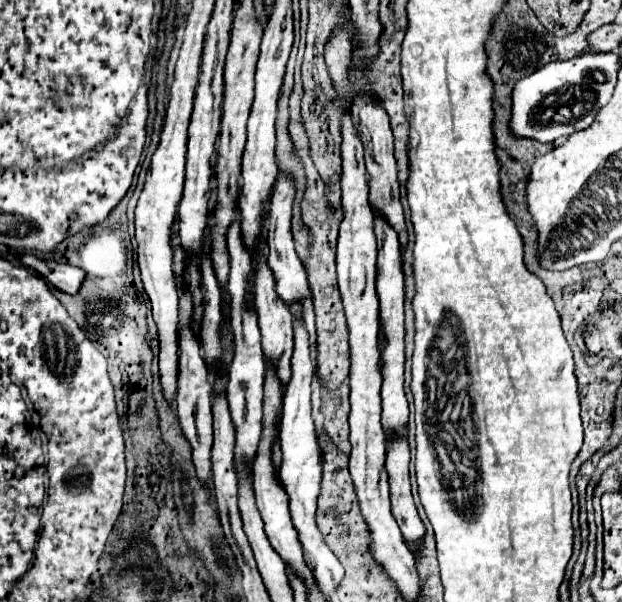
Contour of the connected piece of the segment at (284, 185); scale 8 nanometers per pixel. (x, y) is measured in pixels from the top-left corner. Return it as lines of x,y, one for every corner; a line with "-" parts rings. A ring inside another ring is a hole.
279,174
277,184
275,184
275,194
271,196
271,218
267,220
267,246
269,246
267,266
273,272
277,294
287,306
291,306
295,302
303,304
307,298
311,298
307,272
305,272
305,266
303,266
303,262
299,260
299,256
295,252
295,244
293,244
293,238
291,238
291,204
293,204
293,196
295,196
295,188
293,188
291,178
285,178
285,176

